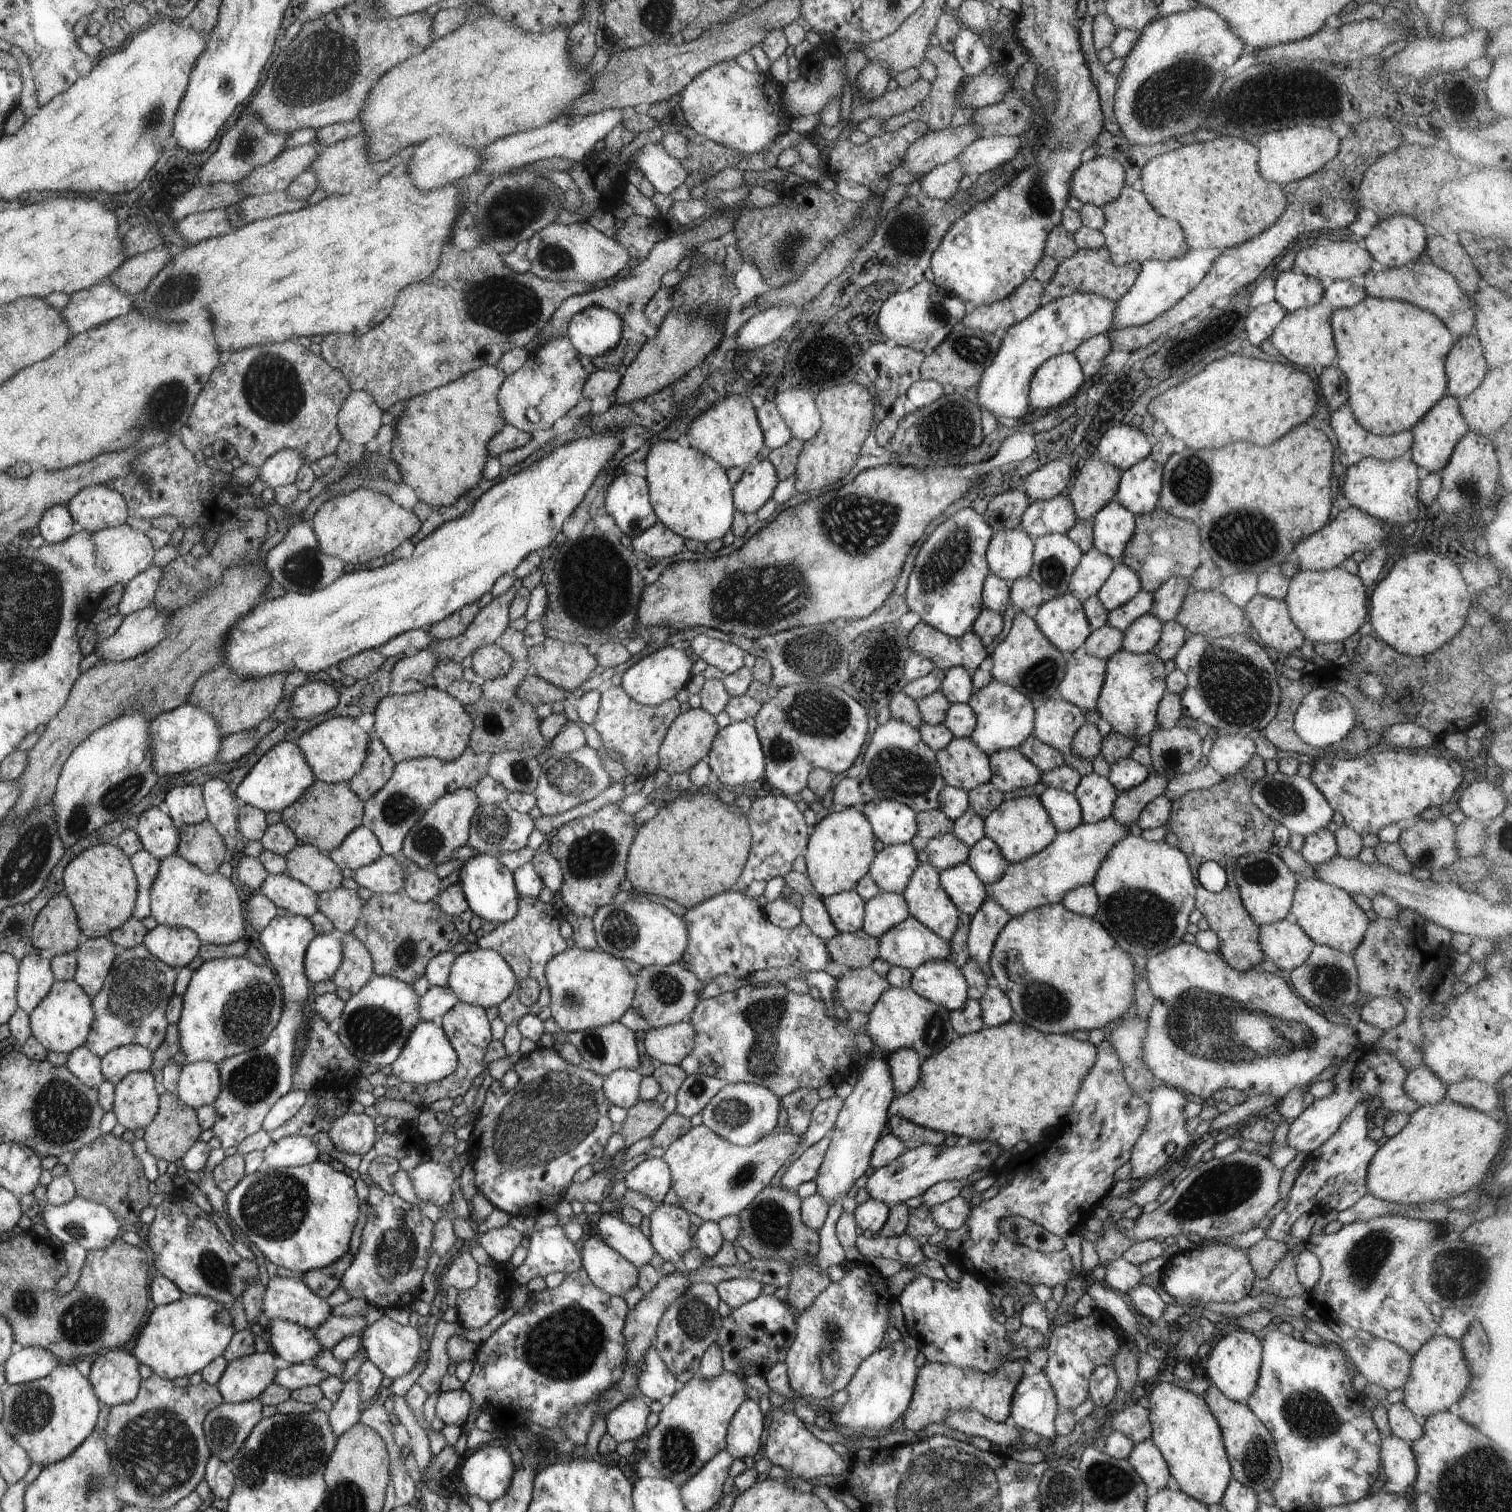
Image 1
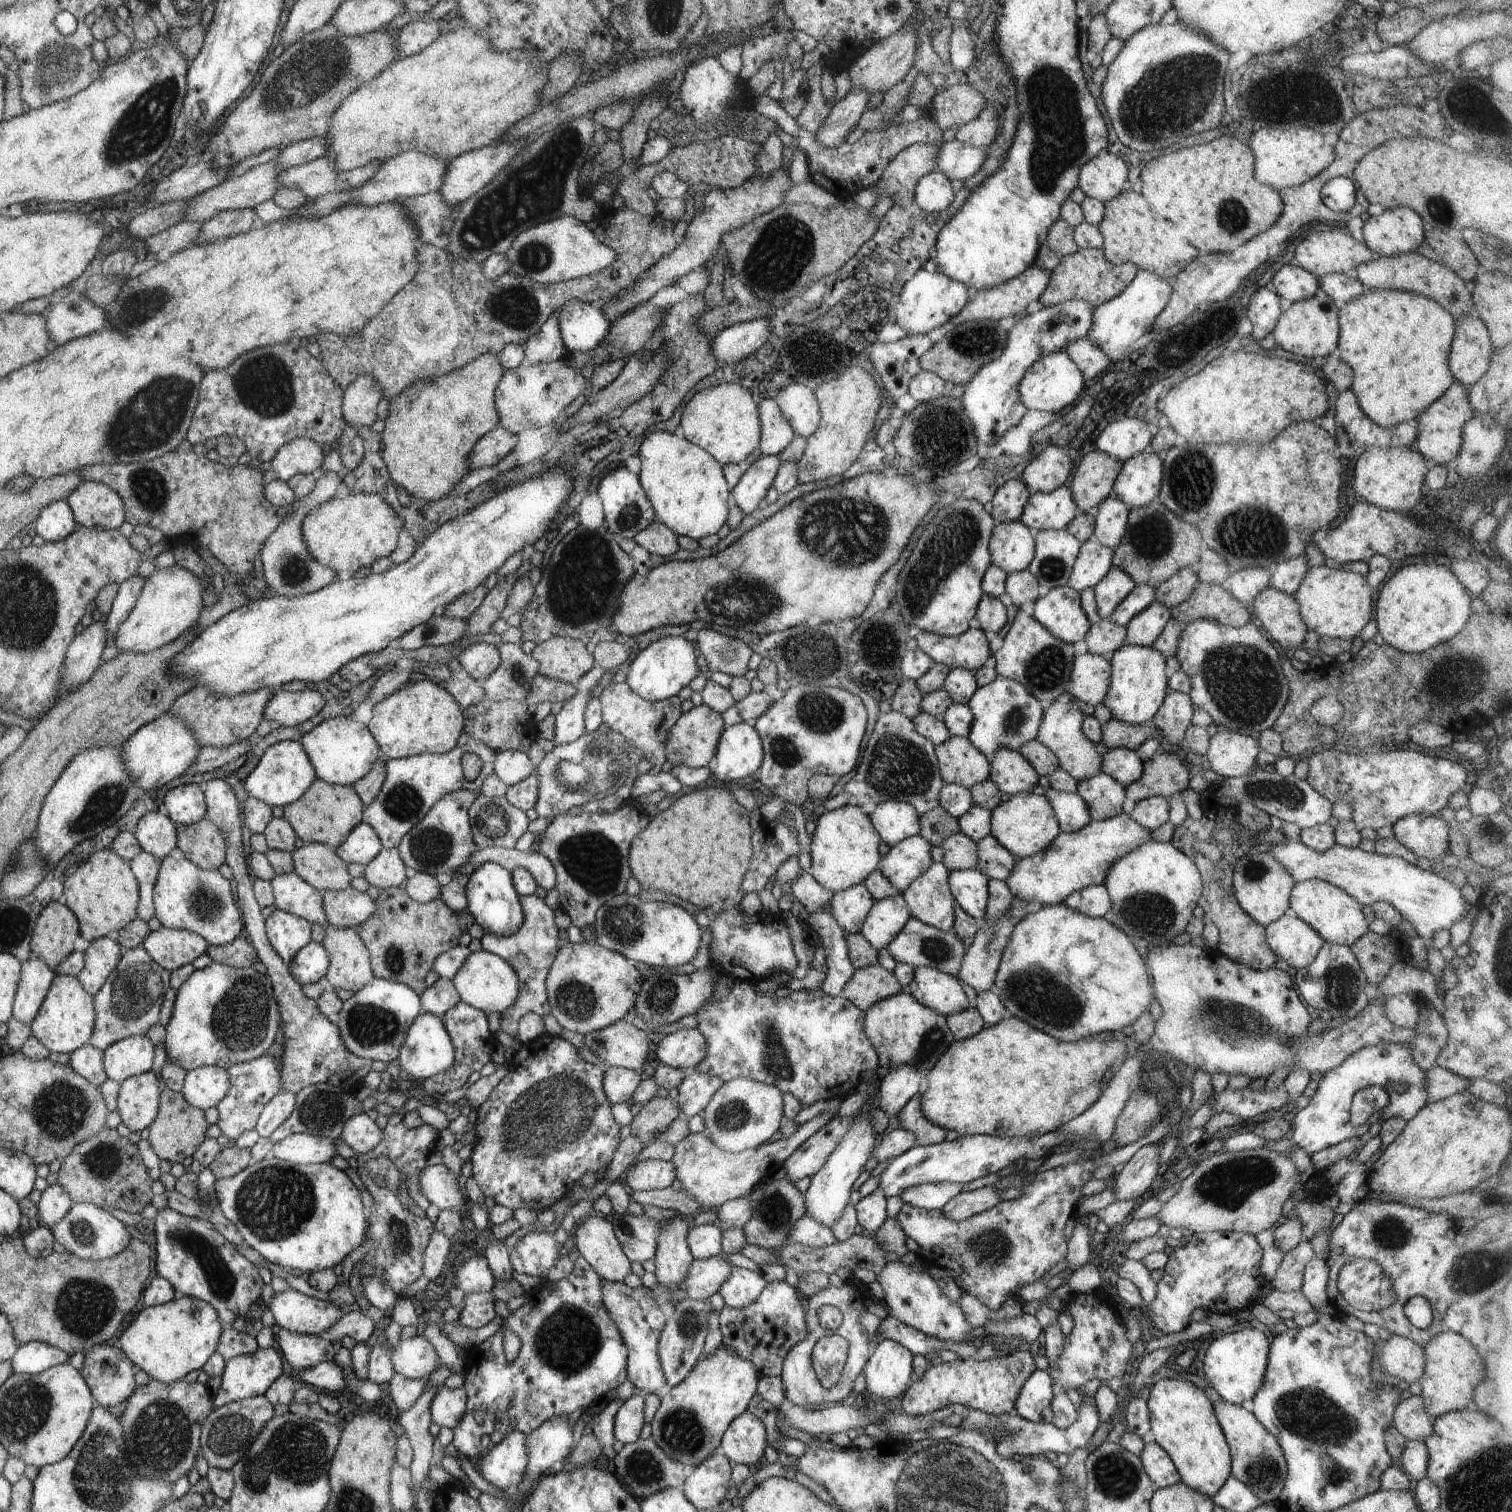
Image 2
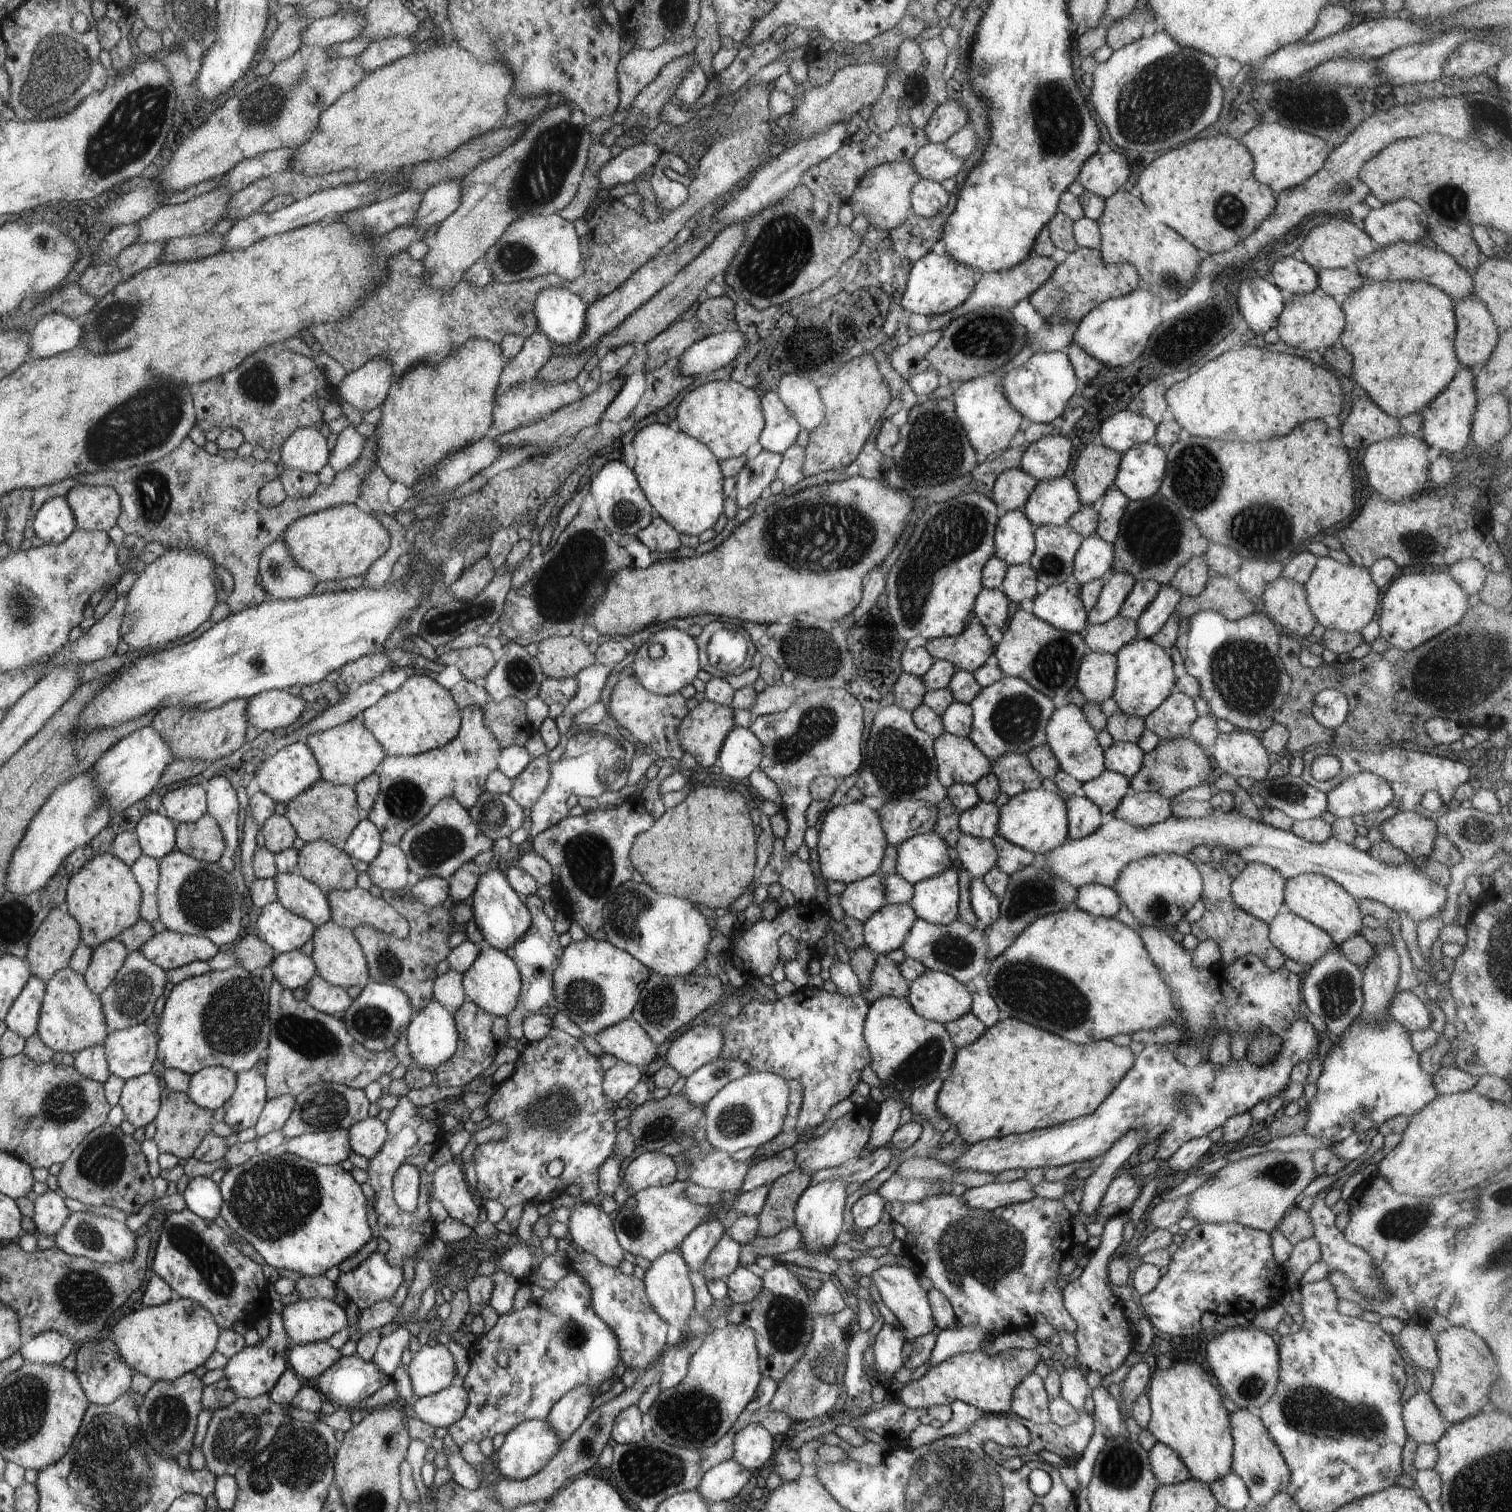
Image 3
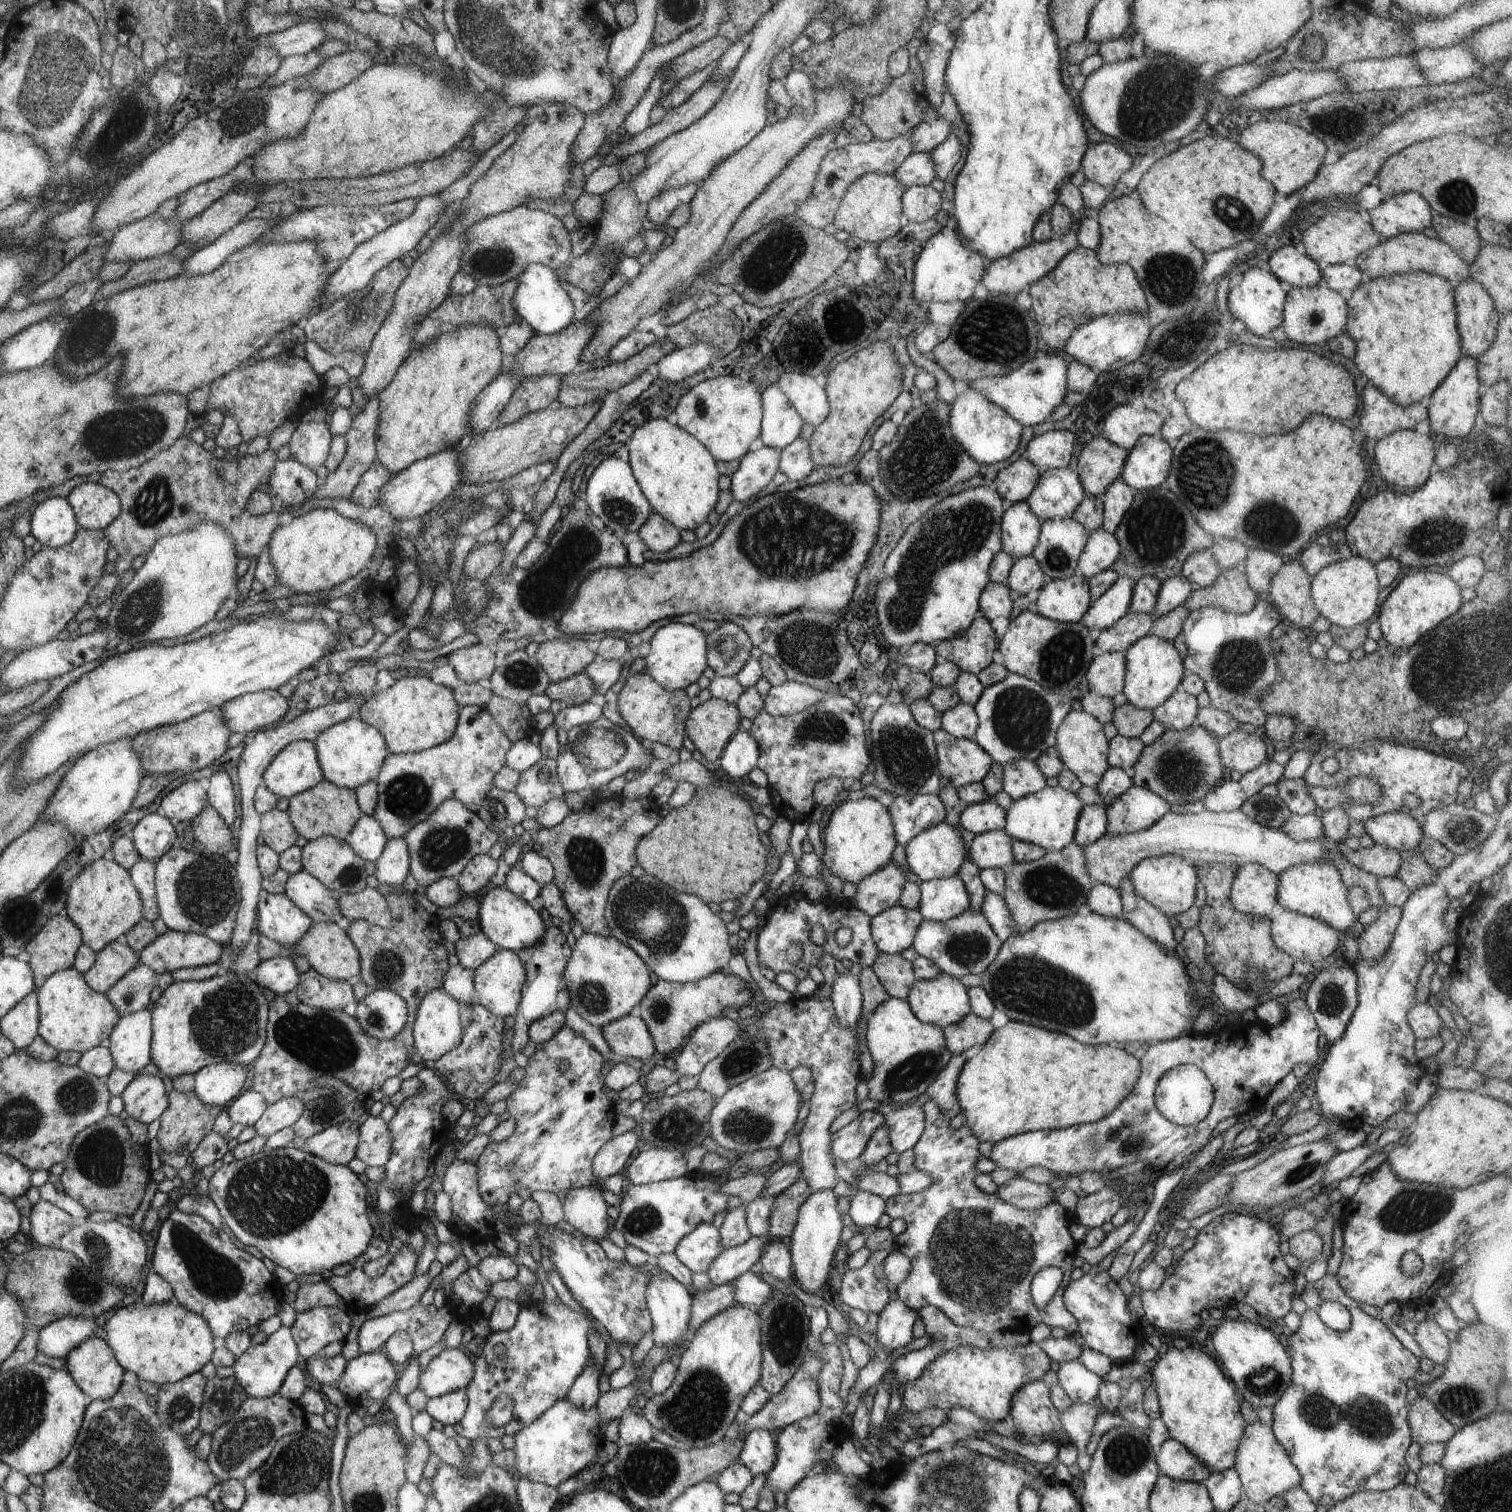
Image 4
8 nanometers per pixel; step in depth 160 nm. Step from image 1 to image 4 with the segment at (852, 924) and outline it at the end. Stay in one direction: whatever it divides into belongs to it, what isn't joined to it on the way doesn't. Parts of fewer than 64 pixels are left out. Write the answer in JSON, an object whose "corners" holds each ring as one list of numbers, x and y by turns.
{"corners":[[894,861,863,878,857,886,855,902,850,904,869,917,899,904,905,882,904,870]]}

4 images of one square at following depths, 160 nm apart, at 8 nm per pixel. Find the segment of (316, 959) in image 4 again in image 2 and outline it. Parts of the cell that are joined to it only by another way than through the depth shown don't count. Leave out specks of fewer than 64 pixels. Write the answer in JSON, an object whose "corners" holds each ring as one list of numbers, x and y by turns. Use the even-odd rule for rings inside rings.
{"corners":[[328,925,321,944,329,953,329,969,323,982,334,989,358,992,372,980,368,949,353,928],[247,936,234,939,225,945,210,946,209,955,213,962,225,964,239,969,250,968,258,958,257,949]]}

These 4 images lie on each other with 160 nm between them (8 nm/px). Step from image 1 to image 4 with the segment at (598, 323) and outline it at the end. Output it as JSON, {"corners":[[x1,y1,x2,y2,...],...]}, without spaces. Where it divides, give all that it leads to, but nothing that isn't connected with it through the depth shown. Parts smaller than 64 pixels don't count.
{"corners":[[530,263,514,279,517,289,513,296,513,305,520,318,528,323,538,334,551,335,564,330,574,316,574,305,566,290,562,289,558,273,549,266]]}

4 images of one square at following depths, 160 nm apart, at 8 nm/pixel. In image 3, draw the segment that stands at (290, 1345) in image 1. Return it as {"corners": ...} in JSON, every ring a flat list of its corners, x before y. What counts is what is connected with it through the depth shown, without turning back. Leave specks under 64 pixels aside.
{"corners":[[327,1341,294,1345,289,1361,298,1376,306,1380,316,1380,326,1369,340,1360,342,1353]]}

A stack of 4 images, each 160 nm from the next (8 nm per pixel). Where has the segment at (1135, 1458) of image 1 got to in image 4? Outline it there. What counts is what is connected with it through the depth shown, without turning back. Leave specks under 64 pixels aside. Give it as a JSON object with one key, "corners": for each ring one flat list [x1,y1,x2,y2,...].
{"corners":[[1172,1438,1156,1450,1155,1459,1161,1474,1177,1481,1203,1483,1212,1474,1206,1463]]}

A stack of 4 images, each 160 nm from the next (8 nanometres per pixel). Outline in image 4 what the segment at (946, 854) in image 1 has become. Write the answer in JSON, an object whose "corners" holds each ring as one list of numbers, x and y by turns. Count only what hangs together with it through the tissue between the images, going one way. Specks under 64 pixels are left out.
{"corners":[[1005,828,977,834,968,848,969,858,980,870,1001,868,1009,871,1015,863,1013,838]]}

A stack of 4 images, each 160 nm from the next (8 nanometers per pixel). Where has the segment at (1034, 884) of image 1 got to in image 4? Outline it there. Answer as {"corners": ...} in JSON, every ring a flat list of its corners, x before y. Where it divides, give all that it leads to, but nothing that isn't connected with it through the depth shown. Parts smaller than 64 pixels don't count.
{"corners":[[1204,809,1200,813,1187,814,1168,811,1150,828,1137,833,1105,834,1094,844,1085,846,1083,851,1088,874,1094,882,1119,890,1121,880,1141,860,1162,855,1178,855,1191,864,1205,862,1206,865,1234,865,1238,868,1246,863,1258,863,1274,874,1280,874,1303,862,1330,861,1334,865,1333,860,1322,850,1320,841,1292,840,1282,829,1262,826,1248,818,1240,809,1227,813,1213,813]]}

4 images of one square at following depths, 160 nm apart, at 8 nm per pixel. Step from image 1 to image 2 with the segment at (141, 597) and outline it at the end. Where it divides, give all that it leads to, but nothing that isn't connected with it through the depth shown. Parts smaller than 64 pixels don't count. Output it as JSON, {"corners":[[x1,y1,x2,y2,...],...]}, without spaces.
{"corners":[[134,574,119,584,119,589,113,600,111,611,104,623,108,642,111,643,112,640,114,640,120,623,130,614,132,608,134,608,138,600,137,596,142,590,145,580,146,579,139,577,137,574]]}

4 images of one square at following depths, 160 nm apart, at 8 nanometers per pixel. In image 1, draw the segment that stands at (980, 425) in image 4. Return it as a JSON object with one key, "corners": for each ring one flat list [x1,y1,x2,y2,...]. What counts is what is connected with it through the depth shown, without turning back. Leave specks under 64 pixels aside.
{"corners":[[1074,293,1056,300,1052,299,1049,303,1038,307,1030,316,1009,326,1004,335,1001,335,1001,345,994,360,990,366,986,367,979,380,975,404,979,406,980,412,988,410,1000,422,1004,422,1007,418,1014,419,1014,422,1024,418,1031,406,1029,388,1034,371,1049,358,1064,353,1073,353,1074,349,1085,340,1096,335,1108,334,1113,323,1115,306,1115,301,1094,293]]}

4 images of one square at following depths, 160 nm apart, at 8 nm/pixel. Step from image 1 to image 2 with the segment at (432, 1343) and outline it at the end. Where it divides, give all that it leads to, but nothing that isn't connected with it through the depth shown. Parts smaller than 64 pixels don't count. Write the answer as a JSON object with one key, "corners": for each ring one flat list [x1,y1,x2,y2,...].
{"corners":[[442,1384,433,1389,423,1390,418,1400,405,1411,396,1412,399,1423,404,1428,413,1448,413,1459,409,1464,415,1498,416,1488,421,1488,428,1474,432,1459,432,1444,434,1442,429,1431,431,1421,430,1405,434,1395,442,1388]]}

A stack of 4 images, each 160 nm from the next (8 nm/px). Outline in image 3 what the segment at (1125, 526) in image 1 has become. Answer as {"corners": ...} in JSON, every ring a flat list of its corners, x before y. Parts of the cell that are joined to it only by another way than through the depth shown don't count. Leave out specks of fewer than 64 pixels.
{"corners":[[1110,488,1103,494,1097,504,1099,519,1097,522,1097,535,1106,542,1112,543,1118,536,1121,518,1125,515,1129,498,1116,488]]}

